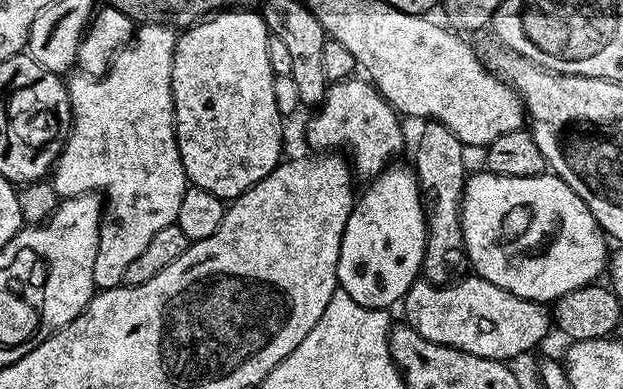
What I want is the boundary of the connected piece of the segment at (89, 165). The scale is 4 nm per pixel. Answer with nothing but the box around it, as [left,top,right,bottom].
[51,22,187,290]

